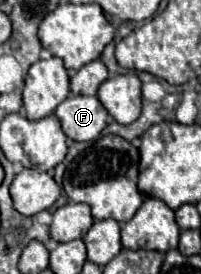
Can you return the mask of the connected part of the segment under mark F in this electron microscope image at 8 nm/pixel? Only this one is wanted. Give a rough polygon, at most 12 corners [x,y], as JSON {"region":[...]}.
{"region":[[68,96],[56,106],[64,134],[96,140],[108,112],[96,96]]}

